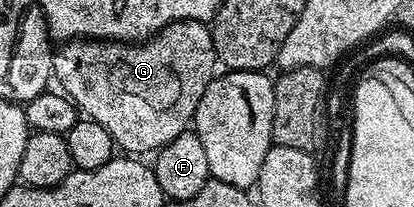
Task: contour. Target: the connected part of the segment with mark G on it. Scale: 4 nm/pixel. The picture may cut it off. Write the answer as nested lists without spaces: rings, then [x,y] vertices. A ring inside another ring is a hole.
[[[185,19],[179,23],[169,23],[163,31],[157,31],[151,35],[149,39],[138,41],[111,41],[109,39],[71,39],[61,44],[62,48],[57,48],[54,56],[54,73],[53,78],[56,80],[57,86],[61,88],[65,95],[74,102],[75,107],[85,118],[96,121],[96,125],[104,125],[104,129],[108,129],[108,133],[112,137],[115,148],[124,150],[134,157],[142,157],[145,151],[149,153],[157,153],[162,150],[164,145],[168,145],[168,141],[172,141],[176,137],[180,137],[180,133],[184,133],[193,124],[194,114],[196,113],[196,105],[200,105],[200,97],[204,97],[204,89],[208,89],[208,85],[216,78],[216,64],[218,63],[218,54],[214,51],[214,42],[212,41],[212,33],[207,24],[200,21],[192,21]]]

